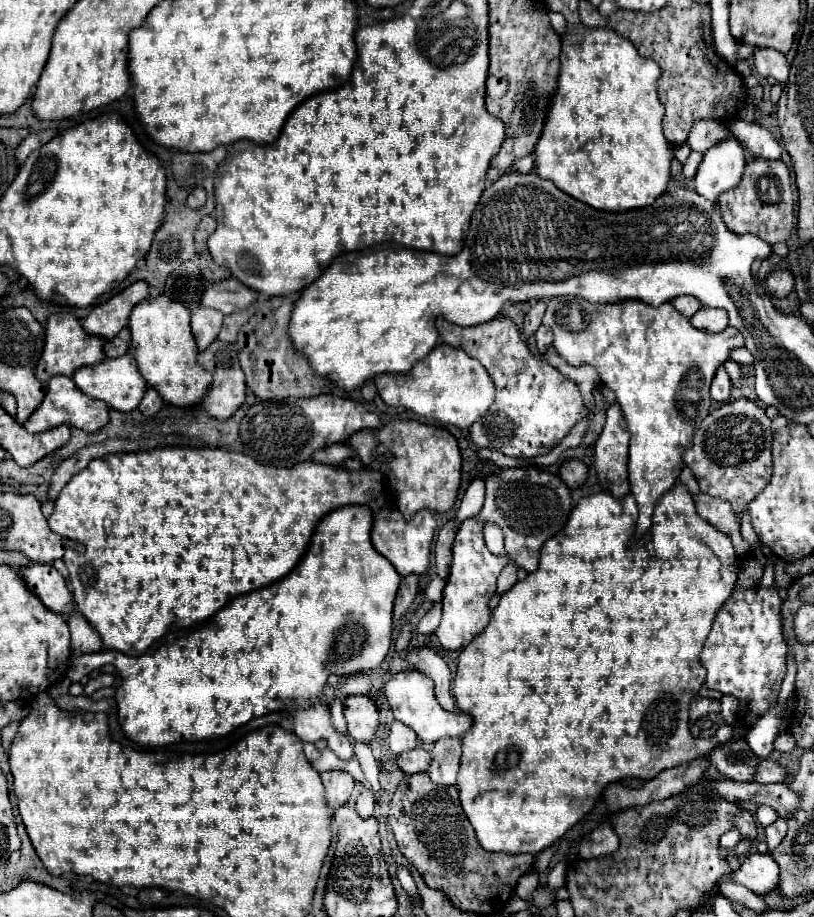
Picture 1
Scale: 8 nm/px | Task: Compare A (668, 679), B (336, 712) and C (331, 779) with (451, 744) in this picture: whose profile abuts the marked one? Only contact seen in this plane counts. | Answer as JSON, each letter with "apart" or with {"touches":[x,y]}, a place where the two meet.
{"A":{"touches":[460,761]},"B":"apart","C":"apart"}

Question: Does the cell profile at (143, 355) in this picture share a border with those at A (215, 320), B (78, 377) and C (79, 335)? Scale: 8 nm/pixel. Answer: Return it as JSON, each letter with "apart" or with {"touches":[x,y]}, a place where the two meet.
{"A":{"touches":[192,333]},"B":{"touches":[138,368]},"C":"apart"}

